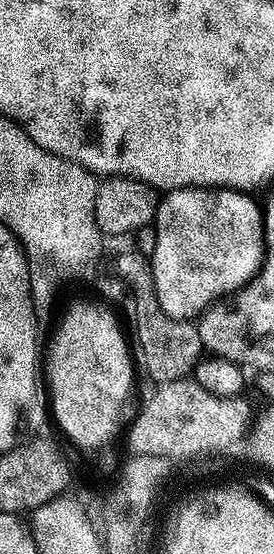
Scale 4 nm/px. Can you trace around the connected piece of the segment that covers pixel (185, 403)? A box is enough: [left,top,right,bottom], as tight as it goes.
[129,378,249,455]

